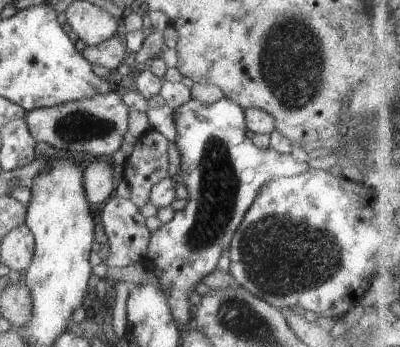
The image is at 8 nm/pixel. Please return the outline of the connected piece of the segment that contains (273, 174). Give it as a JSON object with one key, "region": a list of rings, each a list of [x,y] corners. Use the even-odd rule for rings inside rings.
{"region":[[[225,96],[211,104],[191,98],[172,109],[172,119],[180,160],[176,178],[187,190],[187,204],[182,210],[175,211],[169,222],[150,233],[144,265],[155,274],[155,284],[164,292],[176,326],[190,326],[193,322],[195,298],[193,288],[197,282],[202,282],[205,276],[217,270],[217,259],[227,250],[233,232],[257,196],[260,186],[277,177],[302,173],[309,167],[307,161],[300,161],[291,153],[279,153],[268,146],[258,148],[253,145],[251,139],[245,137],[244,109]]]}

